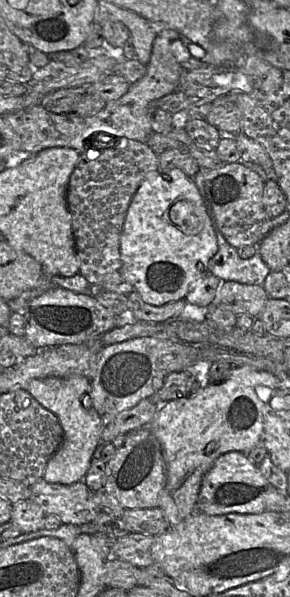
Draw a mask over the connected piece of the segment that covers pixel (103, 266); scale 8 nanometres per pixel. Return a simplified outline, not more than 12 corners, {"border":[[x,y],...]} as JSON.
{"border":[[112,138],[81,153],[66,193],[79,274],[121,268],[129,204],[159,155]]}

